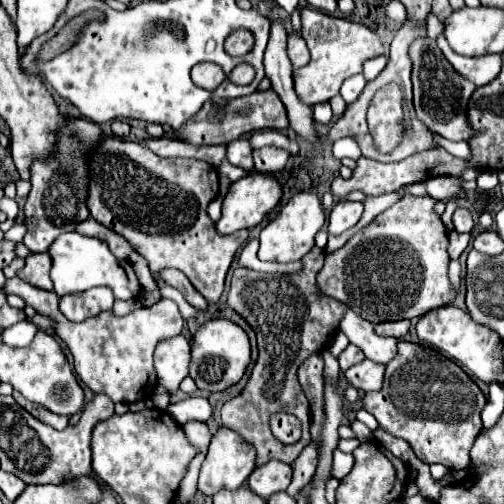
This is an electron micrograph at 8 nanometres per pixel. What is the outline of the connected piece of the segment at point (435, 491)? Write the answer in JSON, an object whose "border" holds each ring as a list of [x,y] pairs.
{"border":[[[423,464],[423,468],[419,468],[419,476],[417,476],[415,484],[419,486],[419,494],[421,496],[434,502],[437,502],[441,490],[443,490],[443,484],[441,482],[435,482],[431,478],[429,466],[425,466],[425,464]]]}

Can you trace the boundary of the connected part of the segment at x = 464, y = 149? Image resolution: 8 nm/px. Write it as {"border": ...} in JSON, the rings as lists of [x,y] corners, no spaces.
{"border":[[[435,134],[434,138],[435,142],[437,142],[440,147],[447,150],[450,154],[466,160],[471,158],[469,145],[466,141],[455,142],[447,140],[438,134]]]}

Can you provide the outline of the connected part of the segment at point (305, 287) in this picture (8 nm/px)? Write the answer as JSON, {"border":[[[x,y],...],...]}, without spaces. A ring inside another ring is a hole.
{"border":[[[317,246],[305,256],[303,276],[281,276],[281,274],[263,274],[247,268],[235,268],[231,278],[231,290],[227,304],[239,312],[257,332],[259,360],[249,376],[245,390],[227,400],[221,408],[223,426],[239,432],[249,444],[257,450],[257,466],[267,464],[269,460],[281,460],[293,464],[301,450],[309,444],[309,402],[301,384],[297,380],[297,368],[301,362],[325,348],[329,336],[337,330],[337,324],[343,314],[343,304],[335,298],[323,296],[317,286],[317,274],[323,268],[325,252]],[[275,412],[295,414],[303,424],[303,436],[297,444],[281,444],[269,430],[269,418]]]}

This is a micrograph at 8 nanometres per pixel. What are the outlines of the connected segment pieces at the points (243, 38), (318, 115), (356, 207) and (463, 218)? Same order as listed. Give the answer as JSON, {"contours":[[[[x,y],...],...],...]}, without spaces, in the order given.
{"contours":[[[[235,30],[229,34],[229,38],[225,40],[225,52],[229,56],[245,56],[253,50],[253,44],[255,44],[255,38],[249,30]]],[[[317,104],[317,106],[313,106],[313,116],[315,116],[317,122],[329,124],[331,122],[331,106],[329,104]]],[[[339,200],[331,214],[329,214],[329,234],[341,234],[347,228],[355,226],[363,214],[363,204],[361,202],[351,202],[351,200]]],[[[457,208],[455,214],[453,214],[453,224],[455,224],[455,230],[457,232],[471,232],[473,230],[473,218],[471,218],[471,212],[467,208]]]]}

